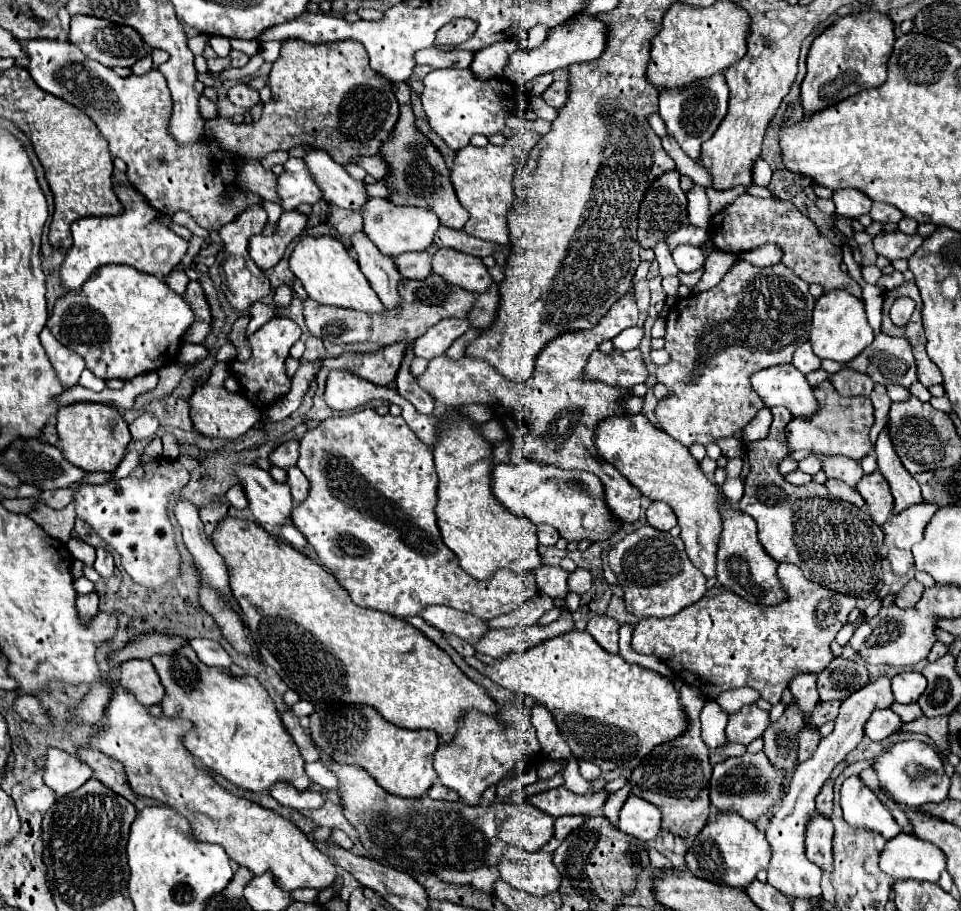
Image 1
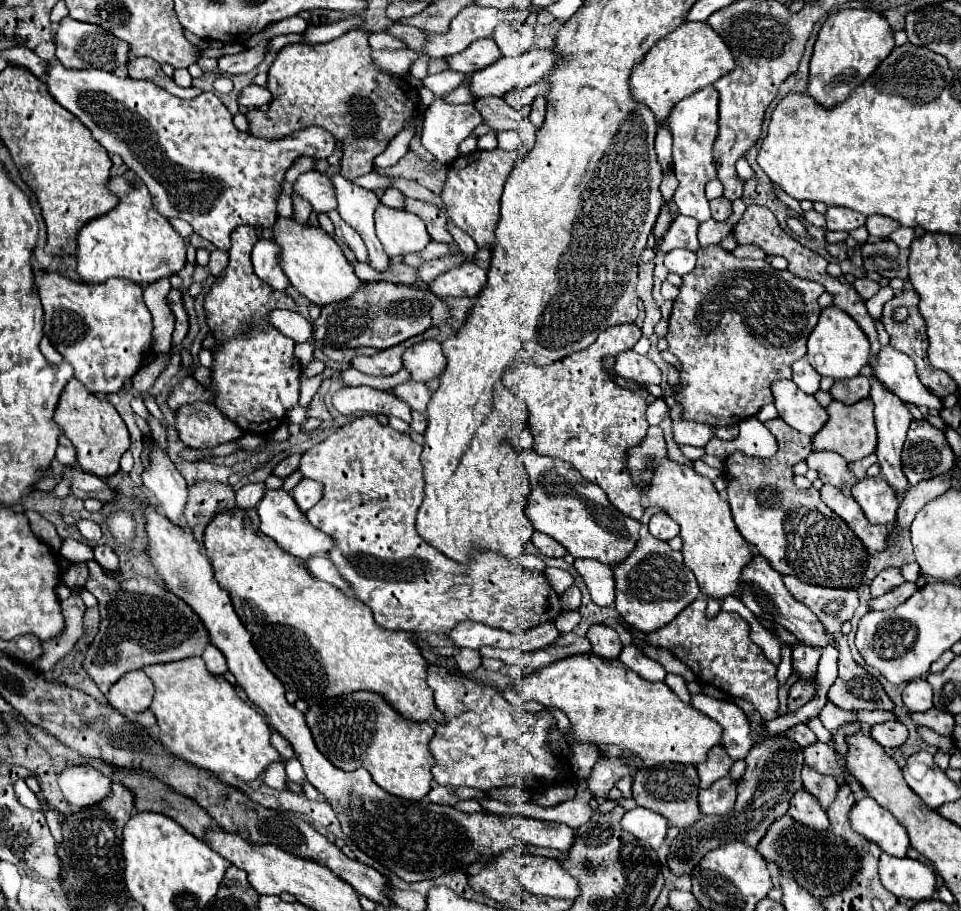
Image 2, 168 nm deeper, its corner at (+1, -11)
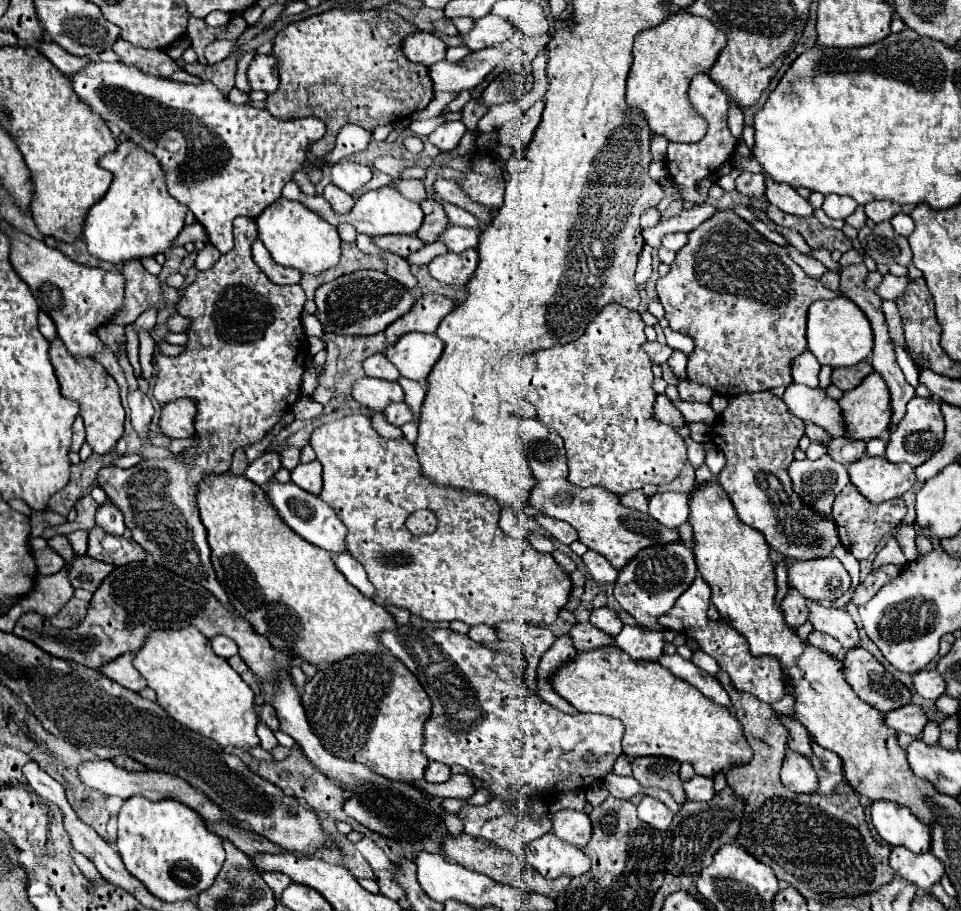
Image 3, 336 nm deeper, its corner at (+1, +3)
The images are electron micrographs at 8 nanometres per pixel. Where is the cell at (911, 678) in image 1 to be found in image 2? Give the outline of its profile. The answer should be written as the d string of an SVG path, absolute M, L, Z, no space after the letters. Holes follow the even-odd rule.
M919 678L919 680L913 680L905 686L903 690L903 702L905 706L911 710L911 712L925 712L933 706L933 692L931 692L931 686Z

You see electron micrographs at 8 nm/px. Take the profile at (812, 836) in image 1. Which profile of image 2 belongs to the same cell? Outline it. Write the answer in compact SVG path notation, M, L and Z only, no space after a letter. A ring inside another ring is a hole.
M801 790L801 794L793 796L793 802L789 806L789 816L795 822L799 822L801 826L813 828L817 832L825 832L829 828L829 820L827 820L825 810L821 810L819 802L803 790Z

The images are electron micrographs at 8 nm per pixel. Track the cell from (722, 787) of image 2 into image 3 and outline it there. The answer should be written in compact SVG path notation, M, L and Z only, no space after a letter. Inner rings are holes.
M693 776L689 782L683 784L683 790L685 790L687 800L709 802L715 796L715 792L713 792L713 780L705 778L705 776Z

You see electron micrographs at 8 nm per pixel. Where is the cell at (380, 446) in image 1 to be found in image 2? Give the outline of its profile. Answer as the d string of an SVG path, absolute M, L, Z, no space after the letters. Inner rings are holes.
M363 416L363 418L357 418L353 420L351 424L345 424L341 426L335 434L331 434L327 440L311 446L303 458L301 458L301 474L303 478L309 478L309 480L315 480L315 482L321 482L323 484L323 498L307 512L307 520L323 530L325 534L329 534L333 538L333 548L327 552L327 558L335 564L335 568L339 570L339 574L343 576L343 580L349 584L353 596L357 600L361 600L365 606L371 608L373 612L373 618L375 622L385 628L385 630L407 630L407 632L441 632L441 634L447 634L457 622L463 622L463 620L473 620L473 622L481 622L485 626L491 626L491 628L501 628L501 630L507 630L507 632L515 632L515 634L523 634L525 630L537 626L537 624L543 624L543 622L549 622L549 620L555 620L557 614L561 612L561 602L559 602L559 594L549 586L547 578L541 574L541 572L531 572L531 570L525 570L523 566L519 566L517 562L509 562L507 558L501 558L499 554L473 554L473 562L469 566L461 566L457 562L453 562L451 558L447 558L445 554L441 554L439 550L435 550L433 546L429 546L417 532L415 528L415 518L417 518L417 510L419 506L423 504L423 498L425 498L425 480L423 480L423 468L421 468L421 456L423 448L413 442L407 434L401 434L397 430L393 430L391 426L383 426L379 424L379 420L375 416Z

